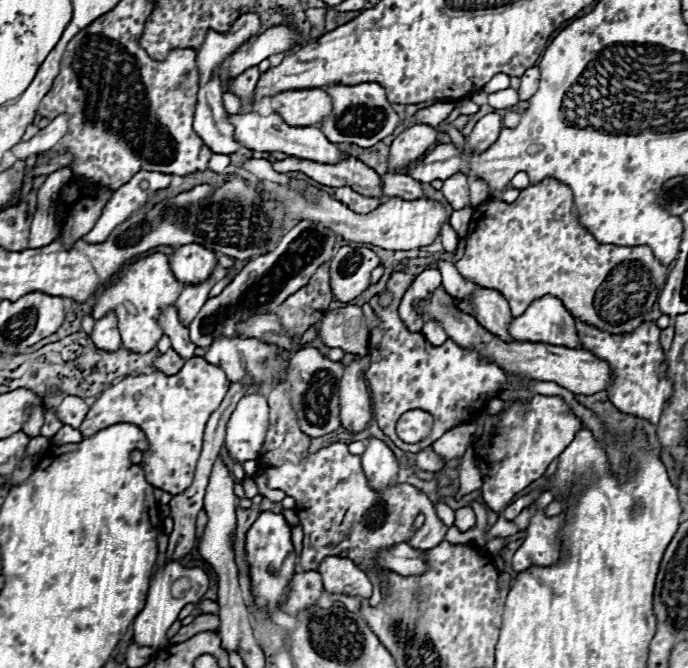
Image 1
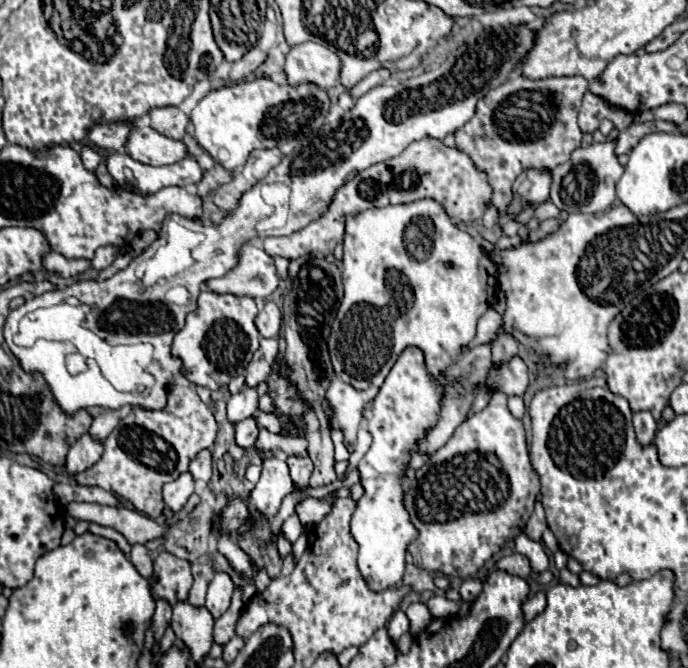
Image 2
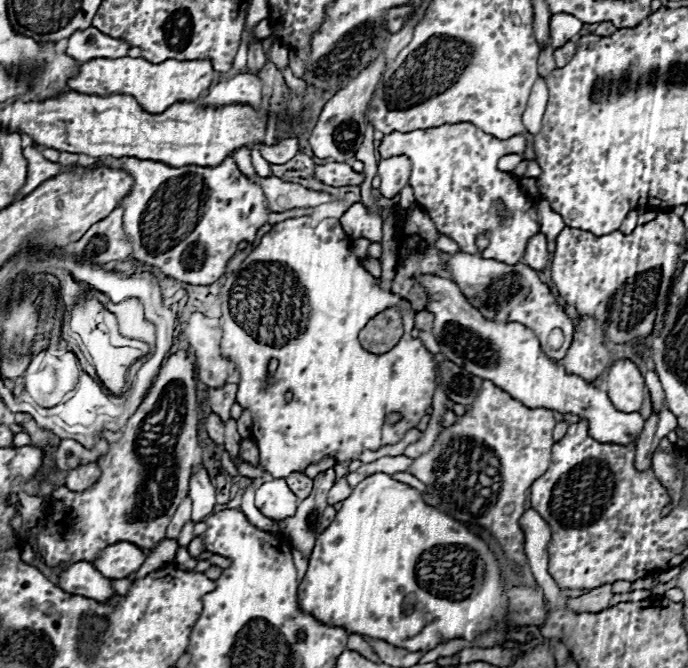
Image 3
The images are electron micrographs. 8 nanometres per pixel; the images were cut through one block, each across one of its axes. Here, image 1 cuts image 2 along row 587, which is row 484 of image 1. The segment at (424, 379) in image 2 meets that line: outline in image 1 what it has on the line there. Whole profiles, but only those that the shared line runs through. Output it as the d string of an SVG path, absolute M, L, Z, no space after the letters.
M370 438L366 452L362 454L362 468L368 478L368 484L382 492L388 486L394 486L394 478L398 474L398 460L392 450L378 438Z

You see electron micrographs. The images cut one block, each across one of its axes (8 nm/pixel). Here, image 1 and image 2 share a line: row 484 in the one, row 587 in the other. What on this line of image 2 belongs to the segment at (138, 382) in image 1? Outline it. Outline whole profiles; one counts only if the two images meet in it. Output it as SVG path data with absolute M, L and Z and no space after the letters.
M160 552L154 560L154 576L158 578L152 582L154 598L164 598L170 604L186 600L188 588L192 586L188 560L180 560L170 552Z

